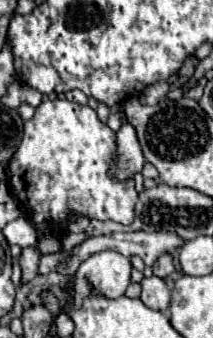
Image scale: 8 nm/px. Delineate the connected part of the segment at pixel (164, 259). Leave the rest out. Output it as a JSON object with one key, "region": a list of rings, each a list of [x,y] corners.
{"region":[[[160,255],[160,259],[156,259],[152,269],[158,277],[162,277],[162,279],[168,277],[174,271],[174,257],[172,255]]]}

